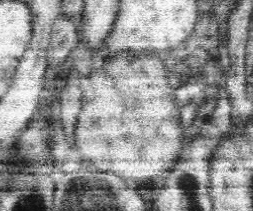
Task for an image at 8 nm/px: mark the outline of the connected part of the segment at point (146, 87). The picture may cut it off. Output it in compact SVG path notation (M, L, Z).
M123 54L104 63L98 71L100 73L91 73L88 76L88 87L82 93L82 107L73 127L72 149L80 151L84 161L82 167L90 171L104 171L104 173L122 177L130 181L132 185L142 185L150 181L152 177L172 169L182 151L182 129L178 123L178 111L174 109L174 103L168 103L170 87L164 77L161 56Z

